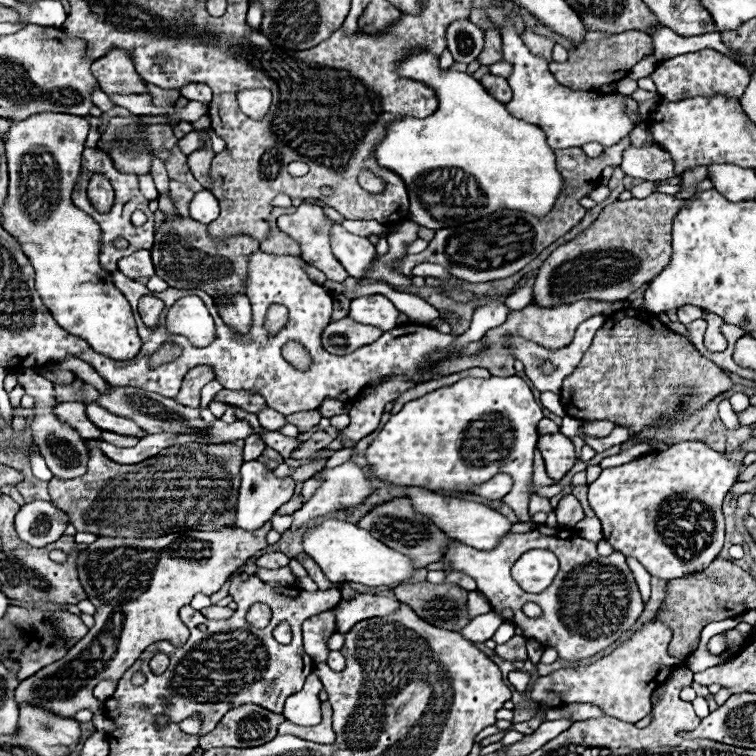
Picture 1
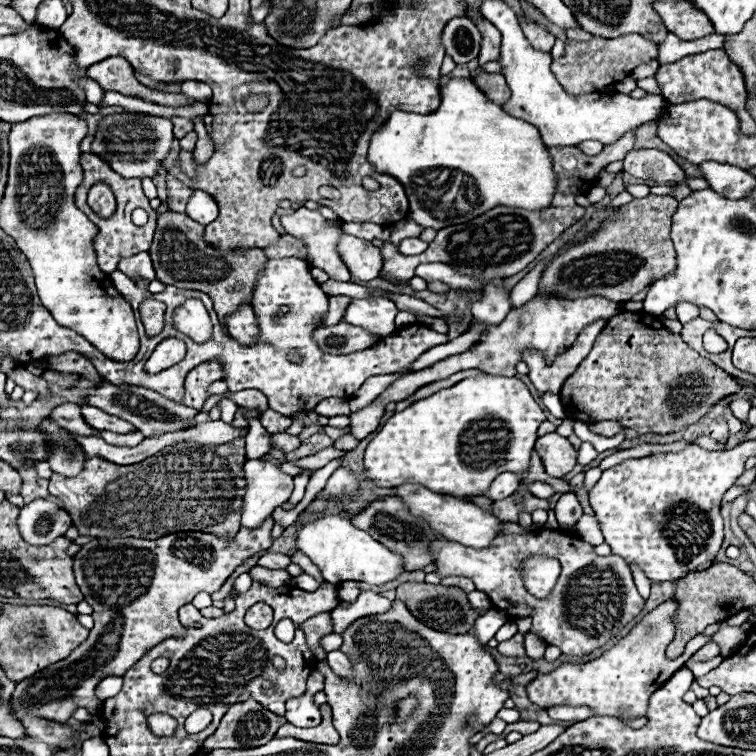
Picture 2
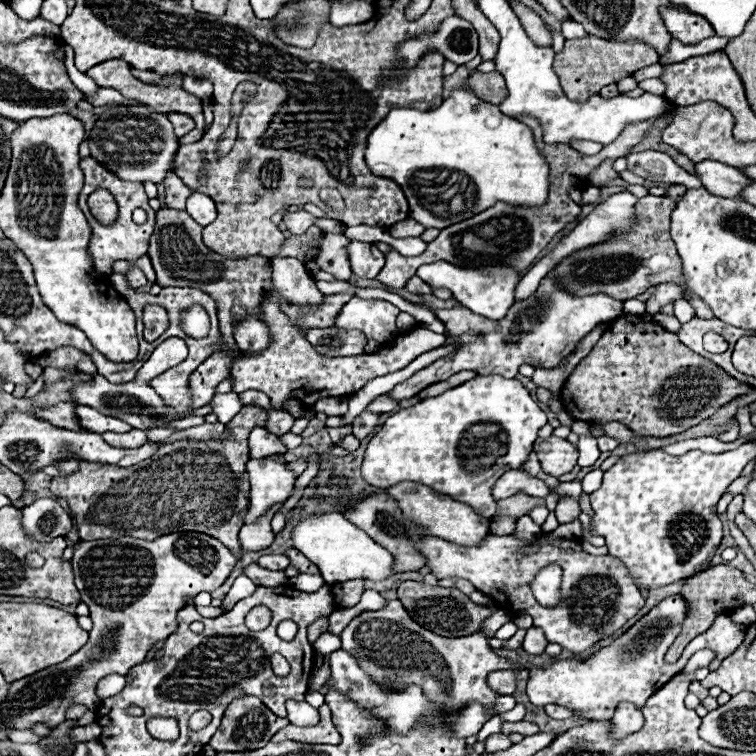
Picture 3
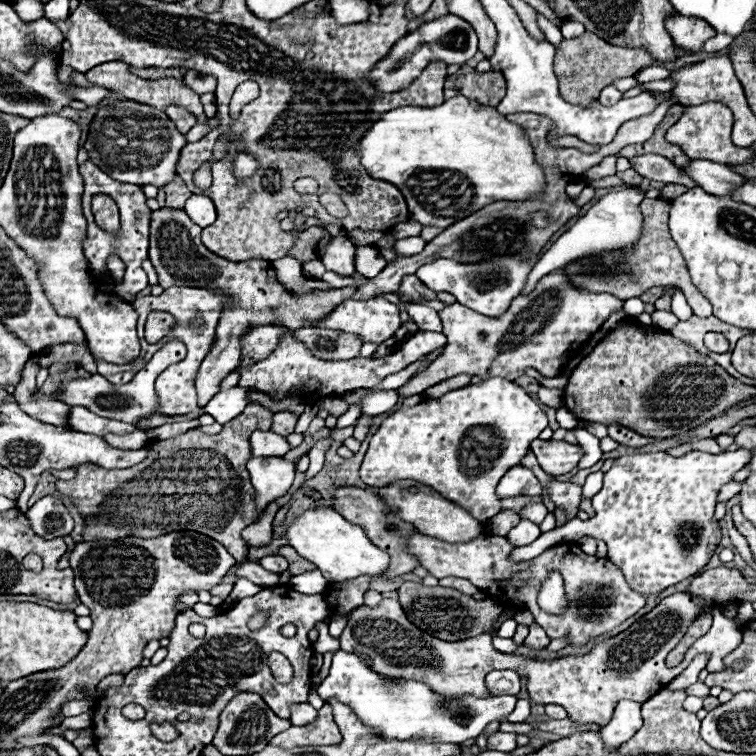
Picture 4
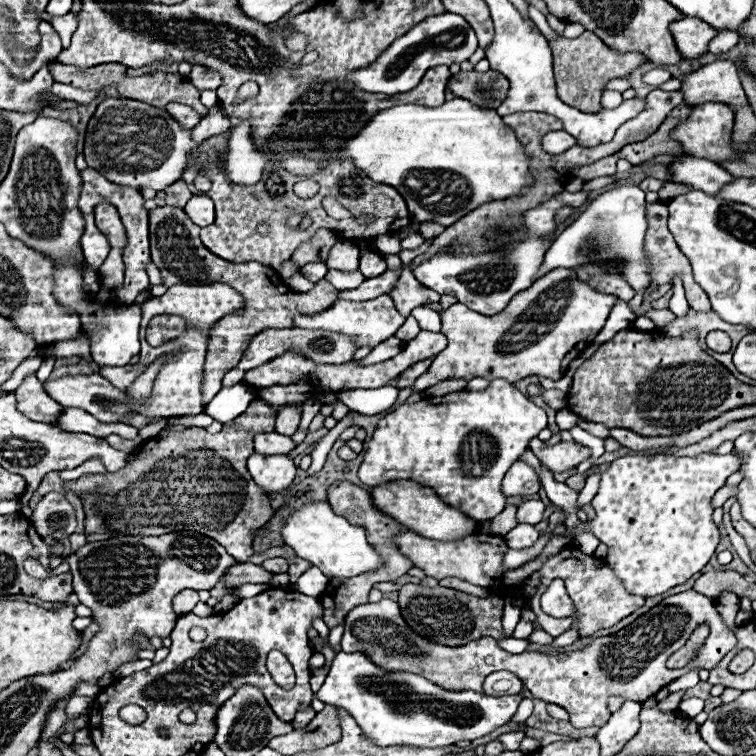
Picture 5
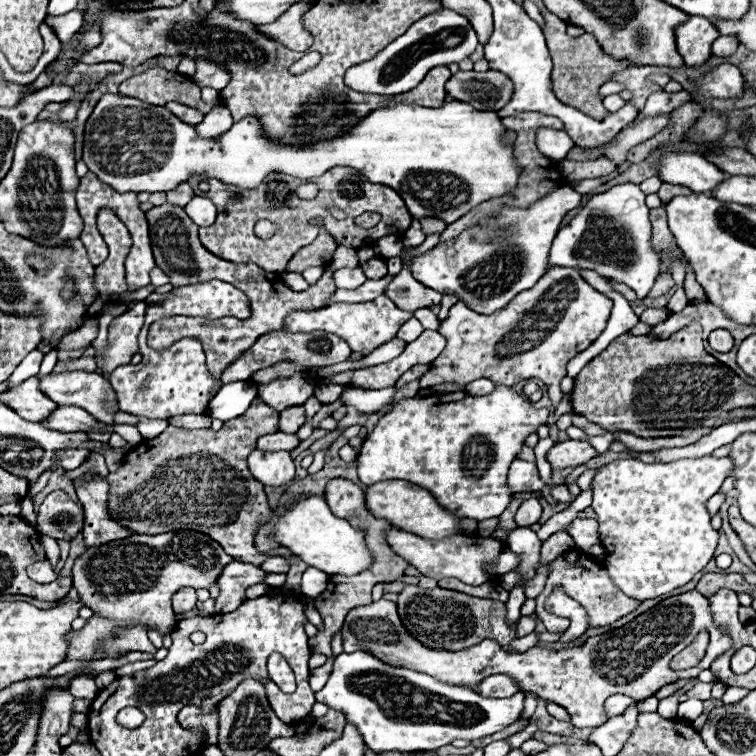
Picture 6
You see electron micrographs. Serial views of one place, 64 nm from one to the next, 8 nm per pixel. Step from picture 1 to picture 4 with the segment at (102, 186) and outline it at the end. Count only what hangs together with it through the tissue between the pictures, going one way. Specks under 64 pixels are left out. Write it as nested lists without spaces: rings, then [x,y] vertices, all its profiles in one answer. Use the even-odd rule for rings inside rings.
[[[96,194],[92,196],[92,212],[96,218],[96,224],[104,230],[116,230],[120,220],[118,220],[118,206],[116,202],[106,196],[106,194]]]

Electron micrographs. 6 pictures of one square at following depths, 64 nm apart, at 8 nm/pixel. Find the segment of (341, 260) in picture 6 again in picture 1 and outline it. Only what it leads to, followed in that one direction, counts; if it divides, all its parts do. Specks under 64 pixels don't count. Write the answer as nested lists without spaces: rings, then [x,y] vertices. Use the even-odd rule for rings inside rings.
[[[302,202],[294,214],[282,214],[278,218],[278,228],[300,244],[302,260],[322,270],[328,280],[344,282],[348,272],[332,256],[328,244],[328,222],[320,206]]]

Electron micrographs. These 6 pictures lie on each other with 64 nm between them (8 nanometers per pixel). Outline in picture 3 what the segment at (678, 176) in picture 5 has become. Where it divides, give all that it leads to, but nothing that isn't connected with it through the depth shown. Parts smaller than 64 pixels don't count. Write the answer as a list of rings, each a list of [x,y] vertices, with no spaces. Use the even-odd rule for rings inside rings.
[[[702,160],[700,164],[696,164],[696,176],[702,180],[708,192],[724,198],[738,198],[742,190],[754,182],[740,168],[710,160]]]

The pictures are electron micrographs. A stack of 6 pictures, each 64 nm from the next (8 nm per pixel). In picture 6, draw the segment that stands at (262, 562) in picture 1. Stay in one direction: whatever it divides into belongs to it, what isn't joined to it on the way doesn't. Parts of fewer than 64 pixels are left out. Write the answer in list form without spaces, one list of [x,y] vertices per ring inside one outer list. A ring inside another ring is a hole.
[[[272,556],[268,558],[260,568],[264,568],[264,572],[274,572],[274,574],[286,574],[288,572],[288,560],[282,556]]]

